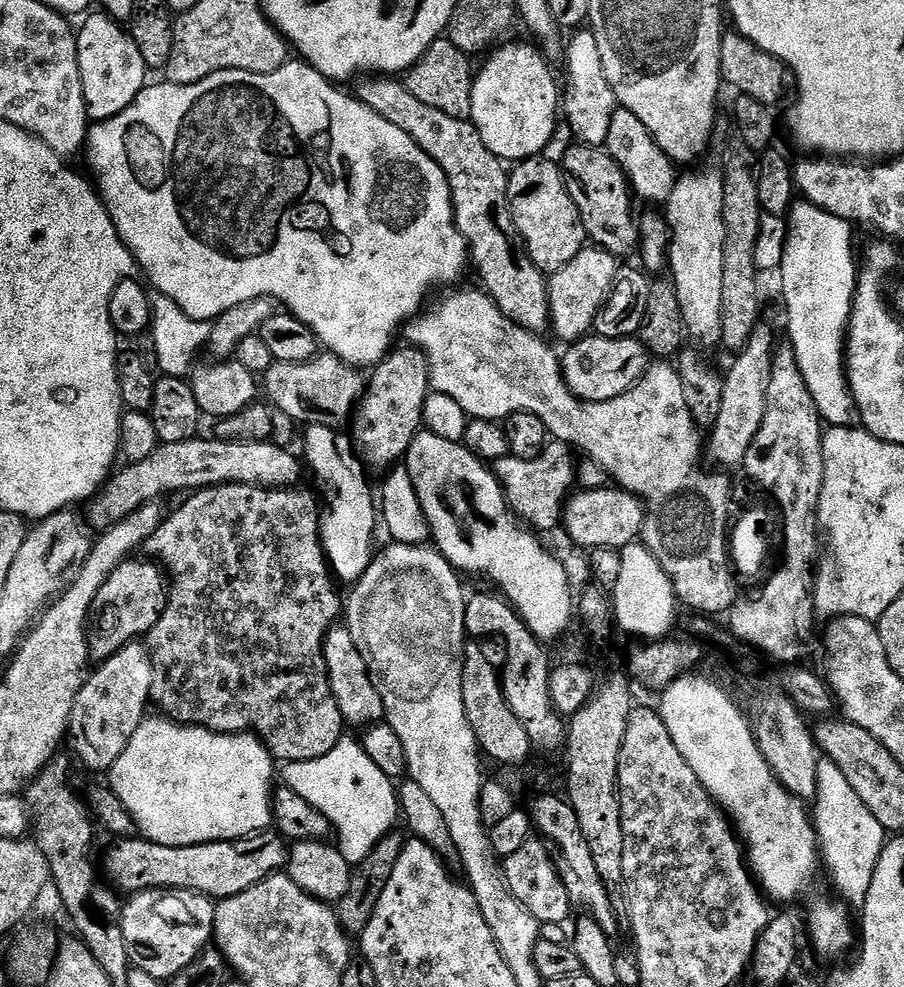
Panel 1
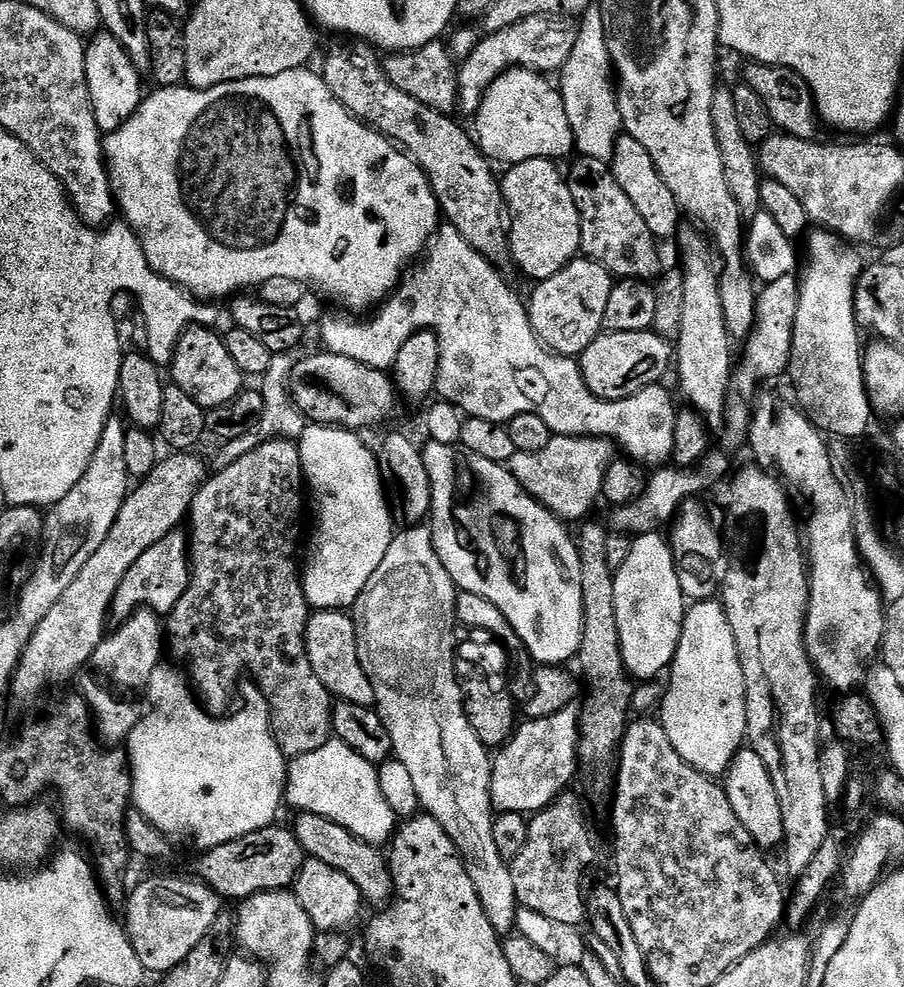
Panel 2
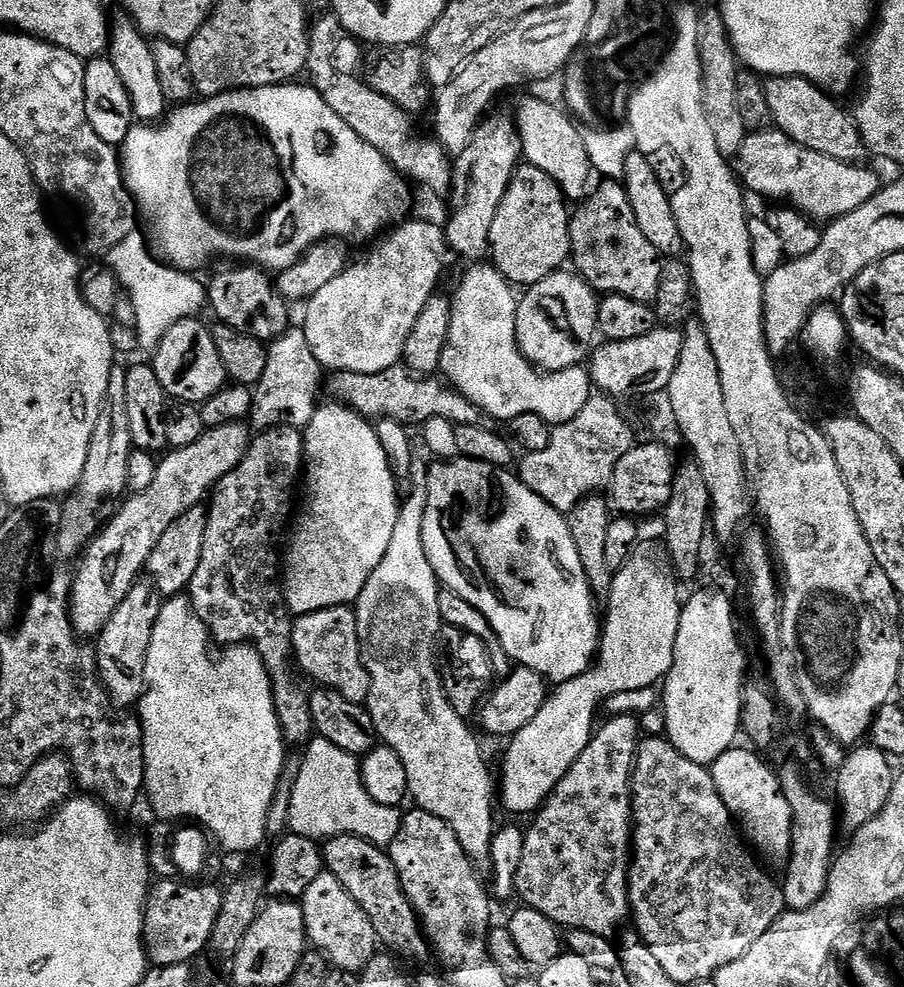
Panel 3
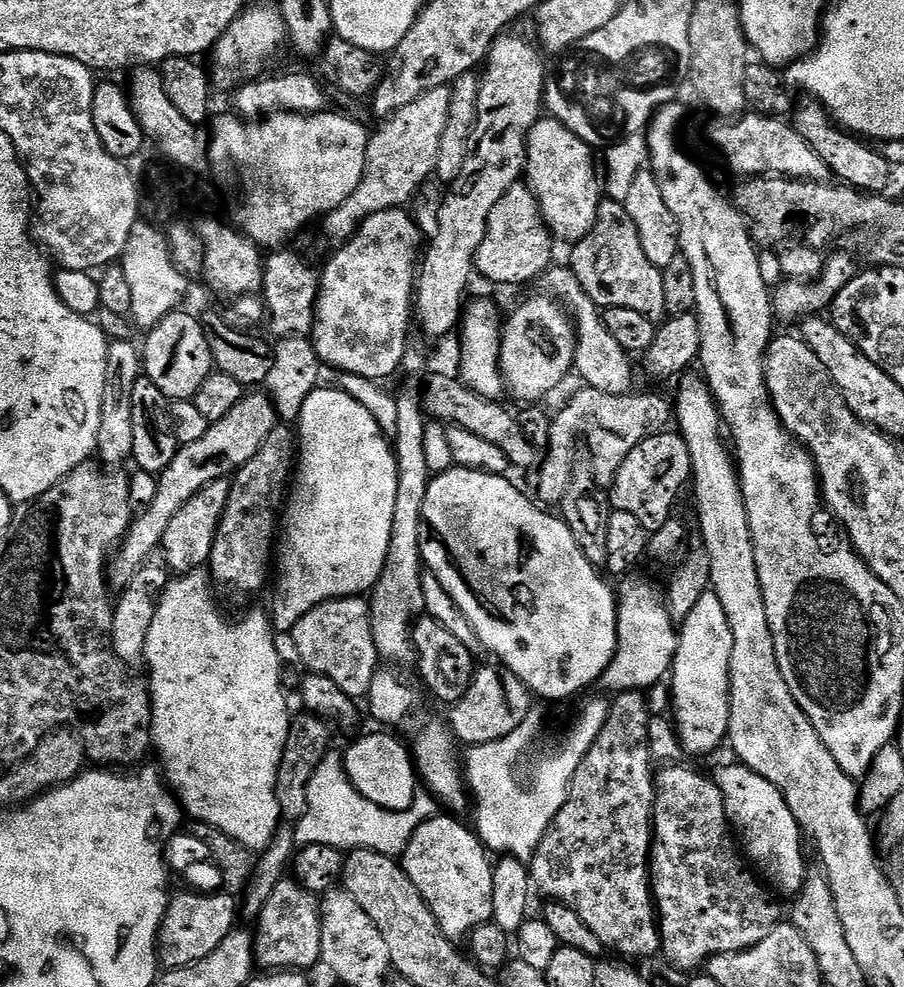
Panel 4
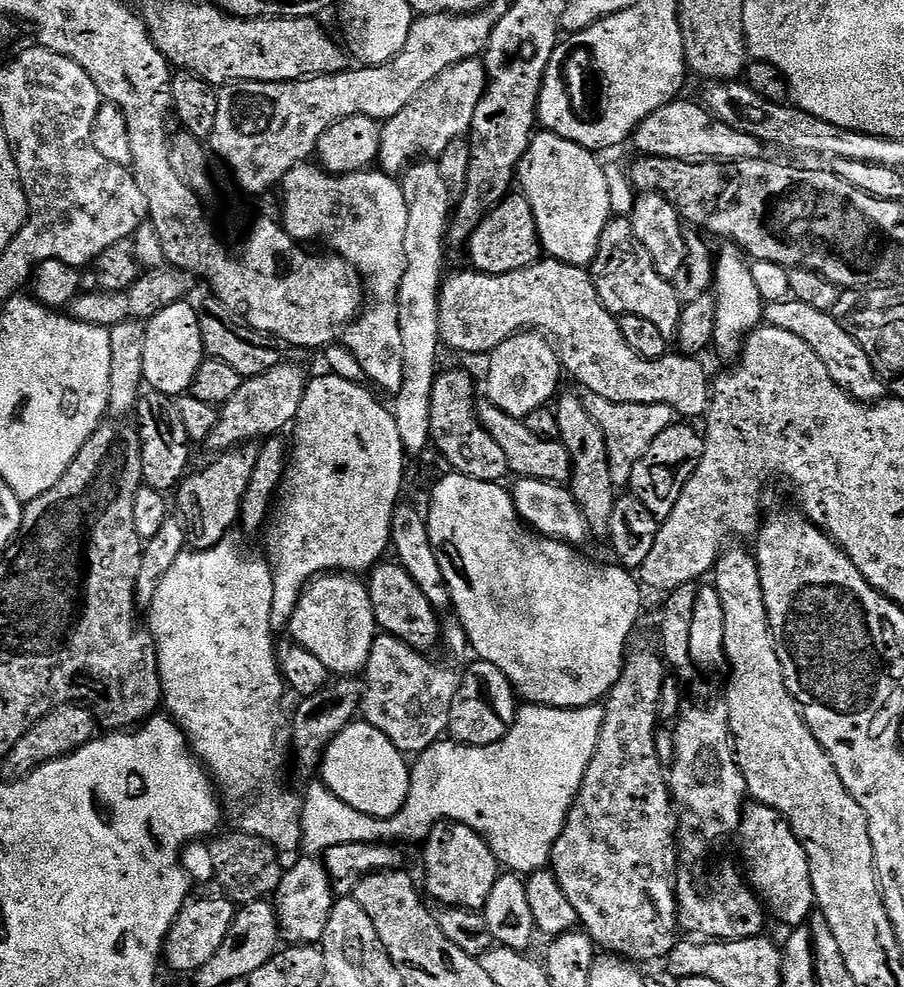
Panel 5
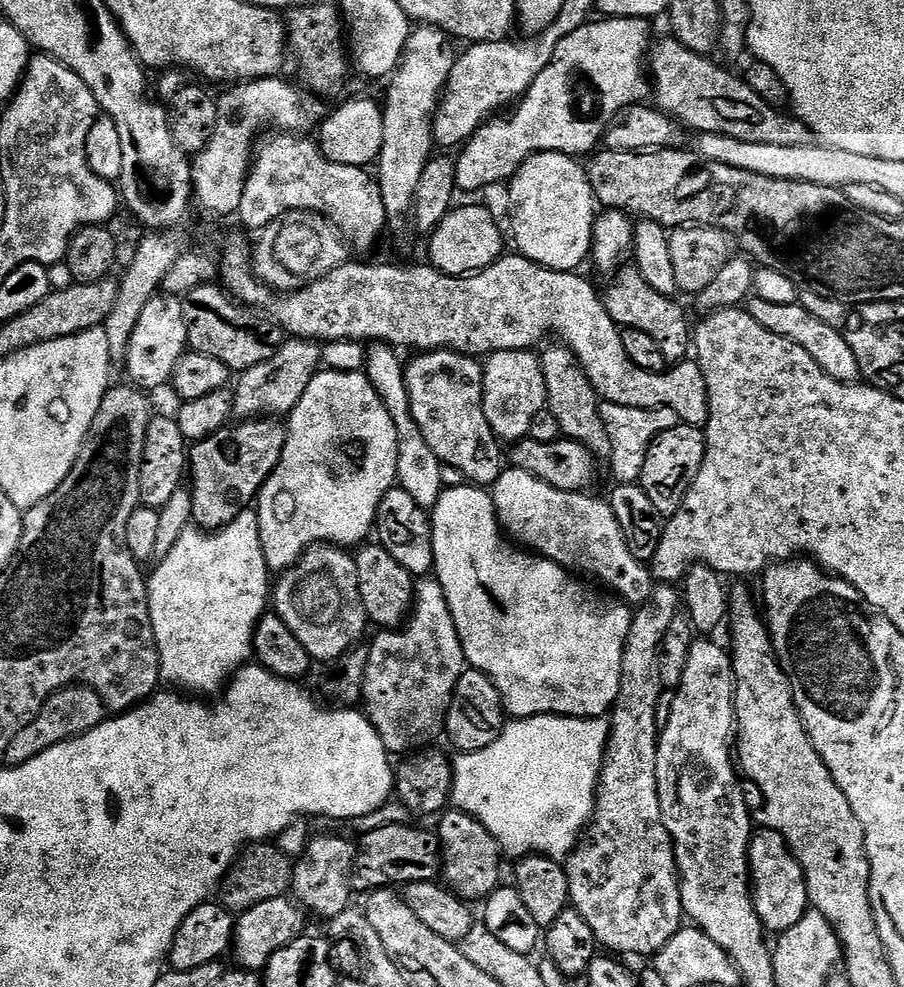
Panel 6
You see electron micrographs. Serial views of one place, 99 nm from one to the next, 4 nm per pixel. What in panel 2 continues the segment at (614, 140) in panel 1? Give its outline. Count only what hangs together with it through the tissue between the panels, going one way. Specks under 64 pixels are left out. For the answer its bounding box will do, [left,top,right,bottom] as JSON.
[609,134,682,242]

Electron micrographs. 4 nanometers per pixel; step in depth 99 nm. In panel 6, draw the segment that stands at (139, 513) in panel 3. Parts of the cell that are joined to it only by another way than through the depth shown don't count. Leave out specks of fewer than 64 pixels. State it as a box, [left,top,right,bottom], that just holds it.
[232,339,322,418]

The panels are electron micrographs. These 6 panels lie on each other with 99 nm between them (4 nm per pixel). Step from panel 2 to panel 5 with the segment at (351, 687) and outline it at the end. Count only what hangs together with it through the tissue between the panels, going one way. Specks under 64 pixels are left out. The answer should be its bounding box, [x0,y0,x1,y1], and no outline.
[286,574,378,678]

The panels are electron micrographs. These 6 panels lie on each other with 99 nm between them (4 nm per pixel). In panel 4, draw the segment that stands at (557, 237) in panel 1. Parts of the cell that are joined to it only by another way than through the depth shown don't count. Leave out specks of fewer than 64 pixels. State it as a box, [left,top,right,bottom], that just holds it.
[476,182,553,284]

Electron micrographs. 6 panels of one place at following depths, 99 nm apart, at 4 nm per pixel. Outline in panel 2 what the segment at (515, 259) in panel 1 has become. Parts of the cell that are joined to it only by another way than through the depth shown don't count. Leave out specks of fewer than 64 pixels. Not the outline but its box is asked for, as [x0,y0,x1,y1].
[320,42,510,266]

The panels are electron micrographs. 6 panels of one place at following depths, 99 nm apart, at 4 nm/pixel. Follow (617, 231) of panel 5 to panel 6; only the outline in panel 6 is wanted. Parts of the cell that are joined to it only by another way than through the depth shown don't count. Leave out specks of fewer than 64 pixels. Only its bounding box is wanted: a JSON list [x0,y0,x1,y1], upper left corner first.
[602,266,694,365]

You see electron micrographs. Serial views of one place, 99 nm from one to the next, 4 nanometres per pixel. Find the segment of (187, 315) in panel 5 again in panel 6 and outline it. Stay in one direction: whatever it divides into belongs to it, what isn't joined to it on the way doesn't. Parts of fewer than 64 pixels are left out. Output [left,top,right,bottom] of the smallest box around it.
[128,294,189,390]

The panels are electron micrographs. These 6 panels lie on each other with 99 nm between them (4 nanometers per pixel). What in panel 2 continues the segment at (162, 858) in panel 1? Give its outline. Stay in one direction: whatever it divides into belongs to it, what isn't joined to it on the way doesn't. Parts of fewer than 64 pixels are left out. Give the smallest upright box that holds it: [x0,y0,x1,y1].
[195,826,305,902]

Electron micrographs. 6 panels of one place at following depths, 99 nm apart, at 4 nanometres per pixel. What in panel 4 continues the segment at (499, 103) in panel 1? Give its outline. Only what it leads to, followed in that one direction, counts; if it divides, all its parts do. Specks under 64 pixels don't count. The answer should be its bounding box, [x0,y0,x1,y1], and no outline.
[526,116,602,241]

